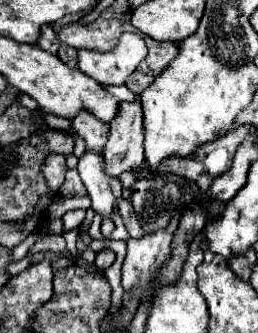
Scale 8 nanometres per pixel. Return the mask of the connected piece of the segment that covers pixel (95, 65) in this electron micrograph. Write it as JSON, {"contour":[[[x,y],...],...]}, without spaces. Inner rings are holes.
{"contour":[[[123,33],[121,43],[117,43],[117,47],[111,53],[97,53],[97,51],[81,49],[79,51],[79,69],[85,75],[99,81],[101,85],[123,85],[125,79],[135,71],[135,67],[145,59],[145,55],[147,55],[147,45],[145,45],[143,37],[137,33]]]}

